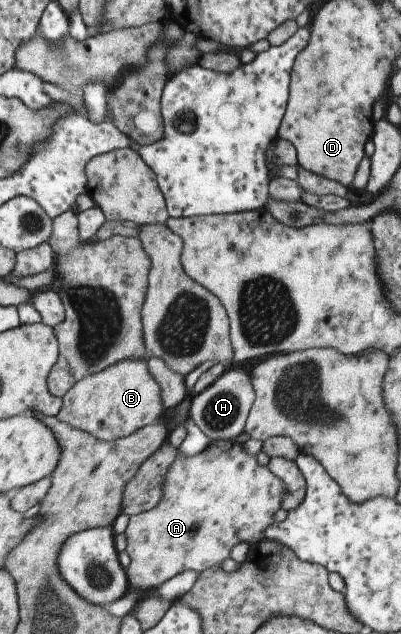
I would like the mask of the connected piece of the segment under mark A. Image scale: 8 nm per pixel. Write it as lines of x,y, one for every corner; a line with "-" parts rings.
212,440
208,447
205,447
200,453
193,456
184,455
179,451
175,455
174,461
168,466
167,472
163,479
163,488
160,501
148,511
139,513
135,516
130,516
128,525
125,530
127,539
126,553
130,556
131,562
126,569
126,575
129,581
129,587
132,590
152,591
159,585
172,579
175,575
182,572
192,570
197,574
206,571
207,569
220,568
225,559
228,559
232,548
239,543
247,543
250,547
258,544
265,539
264,530
269,528
275,522
275,513
281,508
281,503
285,495
285,485
280,478
274,475
268,466
259,465
256,456
250,455
243,444
239,444
235,440

